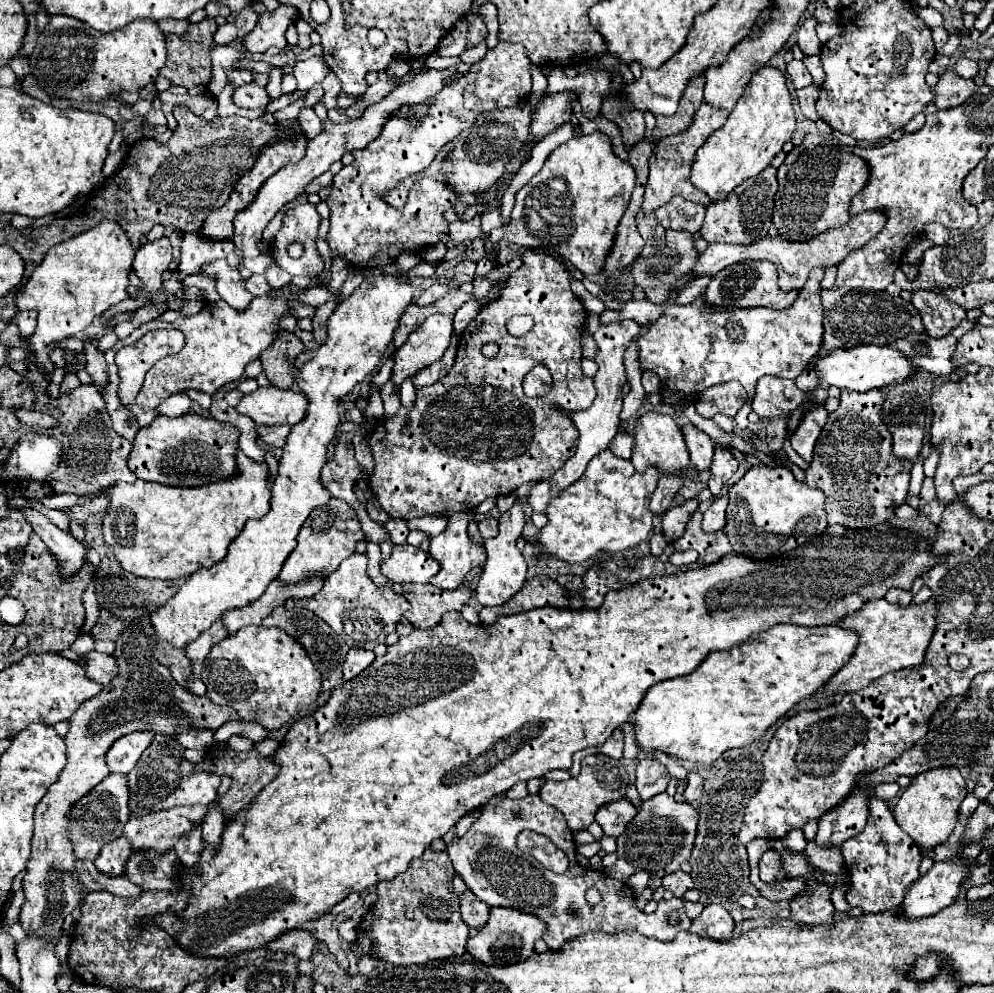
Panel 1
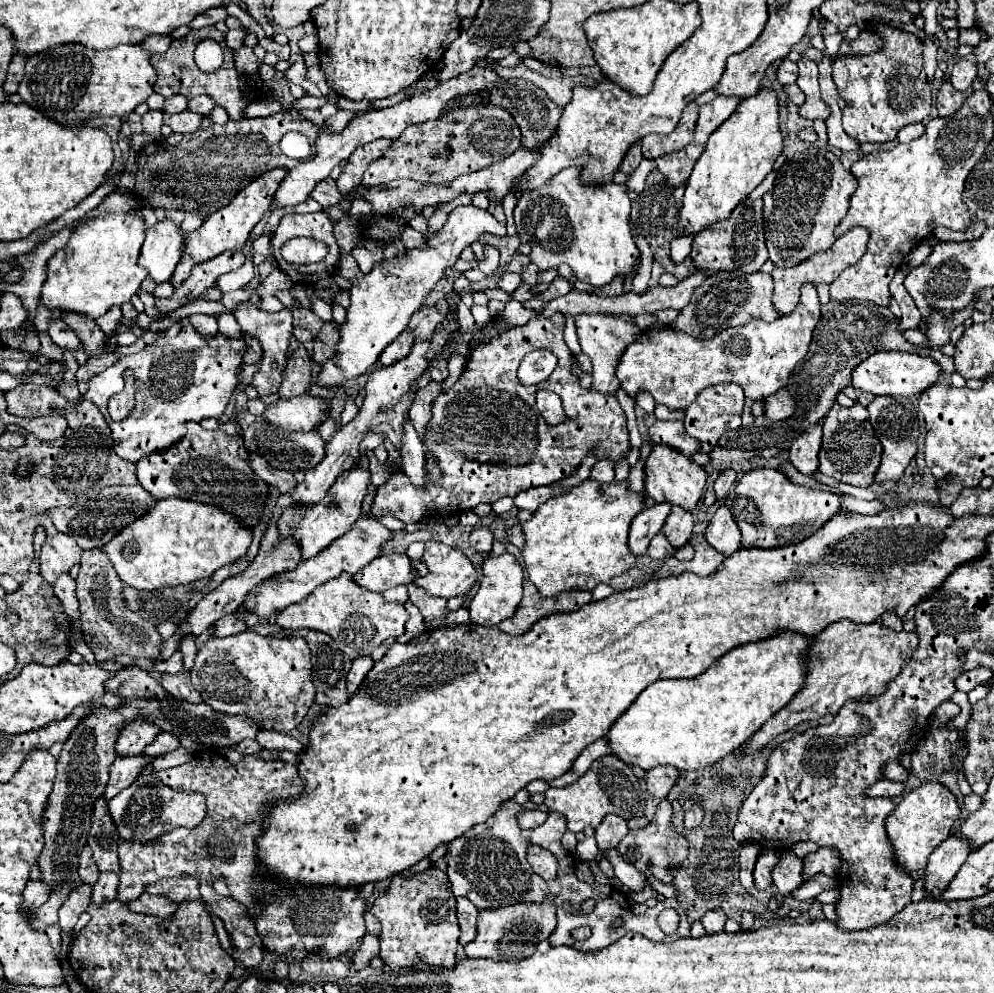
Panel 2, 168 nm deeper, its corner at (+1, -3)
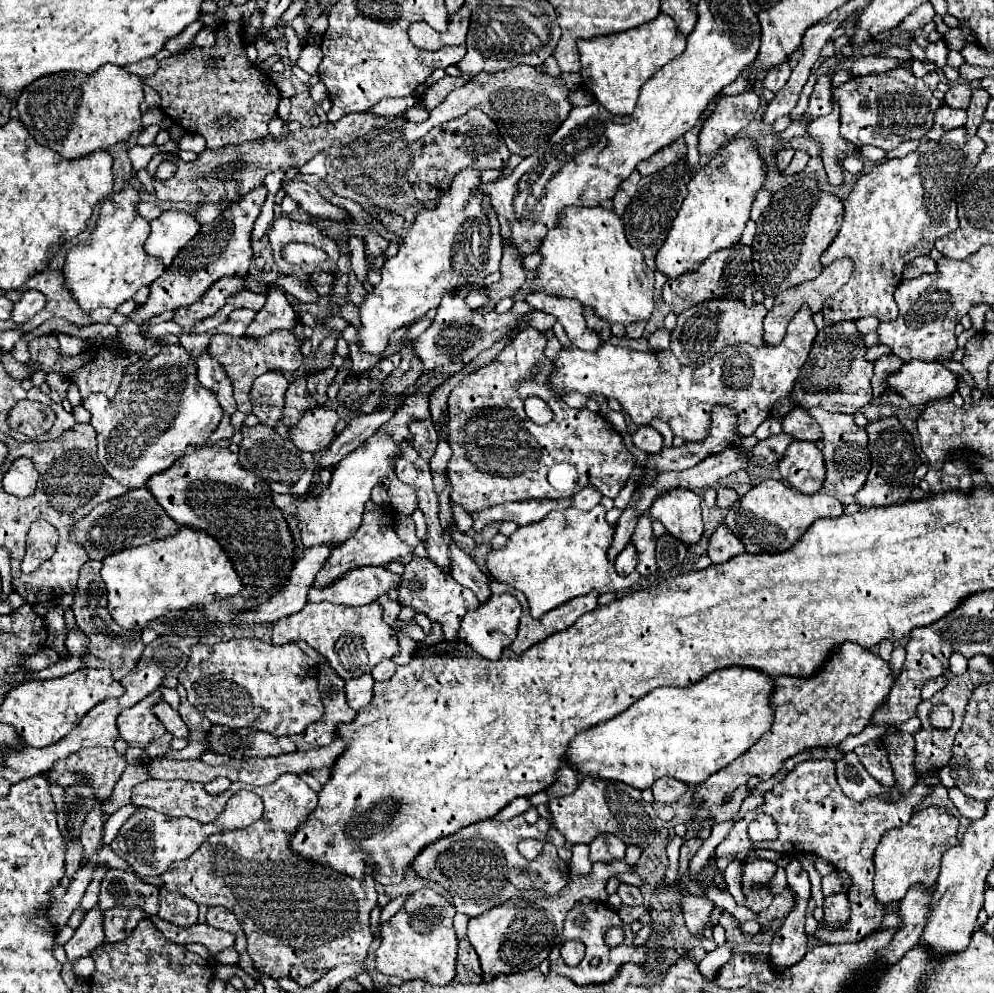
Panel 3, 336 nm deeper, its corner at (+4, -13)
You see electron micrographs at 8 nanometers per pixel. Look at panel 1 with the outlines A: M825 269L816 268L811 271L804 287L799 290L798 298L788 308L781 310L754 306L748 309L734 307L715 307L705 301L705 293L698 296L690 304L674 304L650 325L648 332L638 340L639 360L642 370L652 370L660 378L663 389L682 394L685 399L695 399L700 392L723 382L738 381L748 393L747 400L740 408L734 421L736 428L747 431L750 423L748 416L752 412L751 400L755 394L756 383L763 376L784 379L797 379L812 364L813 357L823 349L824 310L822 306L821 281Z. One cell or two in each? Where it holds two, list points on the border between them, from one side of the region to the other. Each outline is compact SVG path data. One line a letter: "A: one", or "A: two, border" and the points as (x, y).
A: one

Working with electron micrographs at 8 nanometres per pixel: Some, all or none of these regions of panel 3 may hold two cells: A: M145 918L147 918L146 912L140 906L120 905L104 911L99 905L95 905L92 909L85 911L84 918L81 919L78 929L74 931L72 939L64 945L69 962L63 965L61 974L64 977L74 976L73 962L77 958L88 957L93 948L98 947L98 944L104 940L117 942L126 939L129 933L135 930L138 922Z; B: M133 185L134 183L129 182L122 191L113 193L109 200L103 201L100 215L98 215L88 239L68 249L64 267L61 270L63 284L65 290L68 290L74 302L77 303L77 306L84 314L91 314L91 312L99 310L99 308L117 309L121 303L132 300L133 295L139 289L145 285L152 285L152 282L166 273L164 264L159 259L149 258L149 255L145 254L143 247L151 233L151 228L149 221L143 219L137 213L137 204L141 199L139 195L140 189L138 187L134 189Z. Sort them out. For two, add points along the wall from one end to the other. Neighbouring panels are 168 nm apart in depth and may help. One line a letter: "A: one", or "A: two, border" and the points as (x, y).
A: two, border (104, 911), (103, 933), (105, 939)
B: one

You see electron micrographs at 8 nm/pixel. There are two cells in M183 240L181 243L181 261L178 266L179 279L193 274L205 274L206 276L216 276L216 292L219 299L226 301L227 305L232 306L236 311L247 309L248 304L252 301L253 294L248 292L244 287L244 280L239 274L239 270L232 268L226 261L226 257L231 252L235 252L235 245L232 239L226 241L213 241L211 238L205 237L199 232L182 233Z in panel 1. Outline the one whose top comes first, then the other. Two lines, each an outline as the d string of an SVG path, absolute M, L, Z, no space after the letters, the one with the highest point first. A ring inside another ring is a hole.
M199 232L182 233L181 261L178 266L179 279L193 274L201 273L203 265L220 258L226 258L231 252L235 252L235 245L232 239L226 241L213 241Z
M224 258L217 259L209 265L203 265L201 273L206 276L216 276L216 292L219 299L226 301L236 311L247 309L252 301L253 294L244 287L244 280L239 270L232 268Z

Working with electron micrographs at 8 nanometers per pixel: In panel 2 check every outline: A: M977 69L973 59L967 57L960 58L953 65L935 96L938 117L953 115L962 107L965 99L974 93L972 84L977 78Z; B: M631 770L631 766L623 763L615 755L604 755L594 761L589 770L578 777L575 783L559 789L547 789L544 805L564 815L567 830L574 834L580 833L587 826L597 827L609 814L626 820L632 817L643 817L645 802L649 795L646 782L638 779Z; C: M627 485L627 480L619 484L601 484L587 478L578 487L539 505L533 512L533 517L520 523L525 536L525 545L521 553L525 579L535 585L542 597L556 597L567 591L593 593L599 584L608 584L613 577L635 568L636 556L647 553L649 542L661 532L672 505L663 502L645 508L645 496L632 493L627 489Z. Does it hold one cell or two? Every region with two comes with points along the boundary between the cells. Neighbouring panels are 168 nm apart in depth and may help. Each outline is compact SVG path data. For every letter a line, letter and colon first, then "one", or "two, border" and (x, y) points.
A: two, border (946, 75), (947, 79), (958, 90), (971, 88)
B: one
C: two, border (644, 508), (630, 521), (628, 528), (626, 544), (627, 548), (635, 556)

